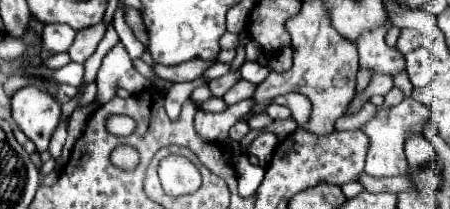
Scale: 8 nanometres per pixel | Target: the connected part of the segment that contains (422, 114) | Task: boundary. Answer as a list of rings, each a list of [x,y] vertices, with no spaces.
[[[404,99],[400,105],[378,111],[374,119],[362,125],[362,131],[370,139],[370,149],[366,157],[366,173],[372,177],[392,177],[392,175],[404,175],[408,171],[406,155],[404,155],[404,141],[410,133],[424,133],[424,123],[430,117],[430,109],[426,105],[418,105],[412,99]]]

